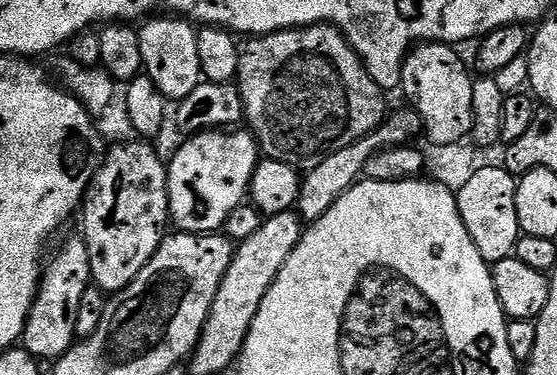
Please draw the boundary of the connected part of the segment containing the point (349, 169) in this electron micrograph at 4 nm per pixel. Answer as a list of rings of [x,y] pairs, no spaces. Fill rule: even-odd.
[[[410,109],[400,111],[394,115],[389,114],[387,119],[379,125],[366,138],[357,139],[346,149],[331,154],[325,161],[307,172],[301,180],[299,201],[296,206],[297,214],[301,220],[306,223],[316,222],[323,216],[330,205],[355,184],[362,176],[365,165],[371,156],[384,147],[403,146],[411,139],[410,135],[421,130],[420,119],[416,113]]]

